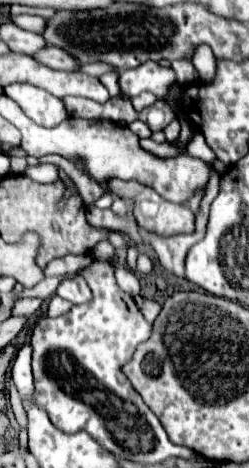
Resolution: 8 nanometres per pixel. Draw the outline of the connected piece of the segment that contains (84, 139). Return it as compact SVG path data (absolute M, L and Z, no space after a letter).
M67 118L63 124L55 126L53 130L19 130L23 140L21 148L35 158L45 154L59 154L77 162L85 156L89 164L89 172L99 178L121 178L121 180L137 180L155 188L159 196L173 204L187 204L187 200L207 184L209 180L209 166L193 158L189 154L181 154L179 158L157 158L139 146L139 138L127 128L111 120L81 120L81 118Z

